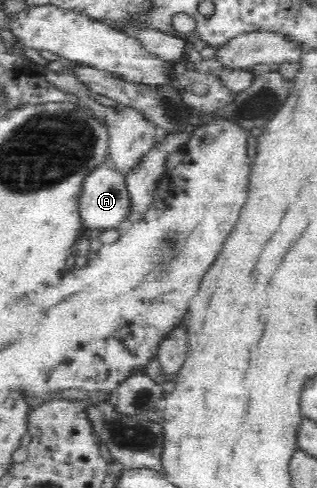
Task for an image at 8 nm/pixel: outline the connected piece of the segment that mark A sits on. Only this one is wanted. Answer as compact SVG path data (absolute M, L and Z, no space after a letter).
M105 164L94 170L83 186L83 194L79 203L80 216L85 227L89 229L97 229L97 231L109 231L109 229L117 229L121 223L129 218L132 212L132 202L126 188L125 174L119 170Z

